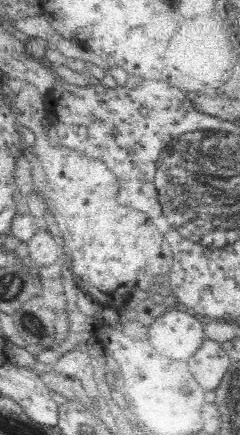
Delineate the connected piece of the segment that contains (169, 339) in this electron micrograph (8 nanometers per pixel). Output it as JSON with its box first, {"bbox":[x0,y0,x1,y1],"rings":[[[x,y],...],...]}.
{"bbox":[146,308,205,358],"rings":[[[184,308],[166,311],[146,329],[150,334],[152,346],[158,352],[176,358],[192,356],[205,337],[202,324],[195,314]]]}

